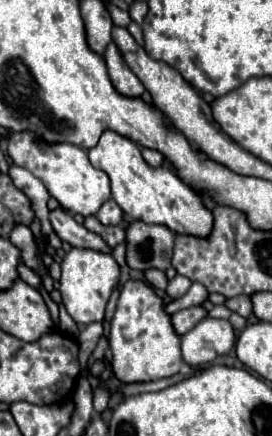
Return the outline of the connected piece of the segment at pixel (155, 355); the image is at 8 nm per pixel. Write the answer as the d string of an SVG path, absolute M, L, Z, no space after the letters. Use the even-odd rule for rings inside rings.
M127 281L121 287L117 309L111 319L109 347L113 351L113 373L123 385L165 379L179 373L183 367L179 337L173 333L169 315L163 311L163 301L141 281Z

